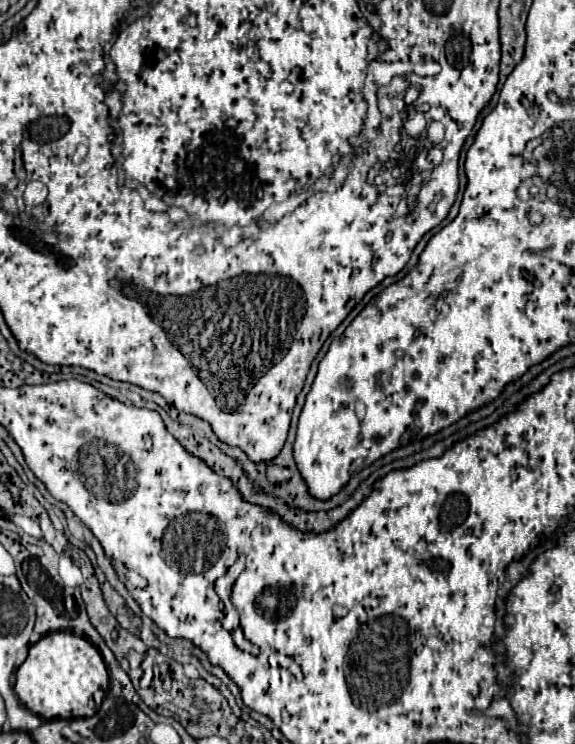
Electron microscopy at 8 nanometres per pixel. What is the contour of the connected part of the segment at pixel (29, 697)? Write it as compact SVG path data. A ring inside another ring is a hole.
M54 632L30 646L28 658L16 670L14 690L22 704L44 720L72 720L96 714L98 704L102 704L108 692L108 684L106 664L100 652L86 638L70 632Z

